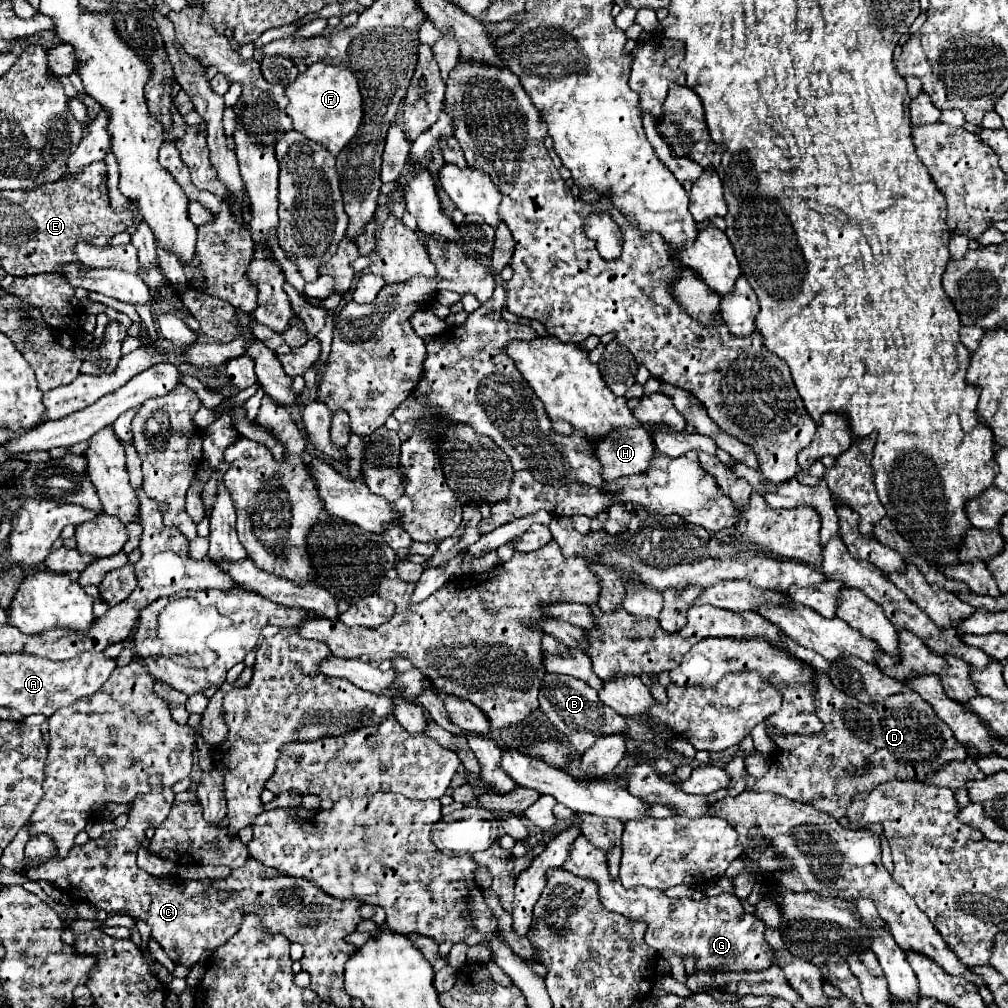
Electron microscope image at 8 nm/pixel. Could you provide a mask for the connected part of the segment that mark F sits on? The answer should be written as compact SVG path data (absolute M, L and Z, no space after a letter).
M322 61L308 65L308 69L286 87L286 97L290 101L286 113L292 119L292 127L304 133L310 141L322 143L332 155L338 155L354 137L364 115L356 77L348 67L342 65L330 65Z

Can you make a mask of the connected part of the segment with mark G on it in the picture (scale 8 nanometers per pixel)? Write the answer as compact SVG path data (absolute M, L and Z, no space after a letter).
M578 835L578 839L570 845L570 855L566 859L566 863L562 865L564 871L570 871L576 877L582 879L592 879L598 885L598 895L604 907L608 907L610 911L622 913L628 919L646 922L647 929L644 935L644 941L656 949L658 953L664 951L672 951L672 953L680 953L680 957L684 959L686 955L694 955L696 967L698 969L726 969L726 971L764 971L772 965L772 949L768 947L768 943L764 941L764 923L742 911L742 903L736 895L730 893L722 893L716 897L702 897L700 901L694 901L690 897L682 897L682 899L670 899L664 895L664 891L660 889L646 889L646 887L634 887L634 889L624 889L620 881L612 879L608 873L608 865L606 865L606 853L602 849L596 849L584 835Z

